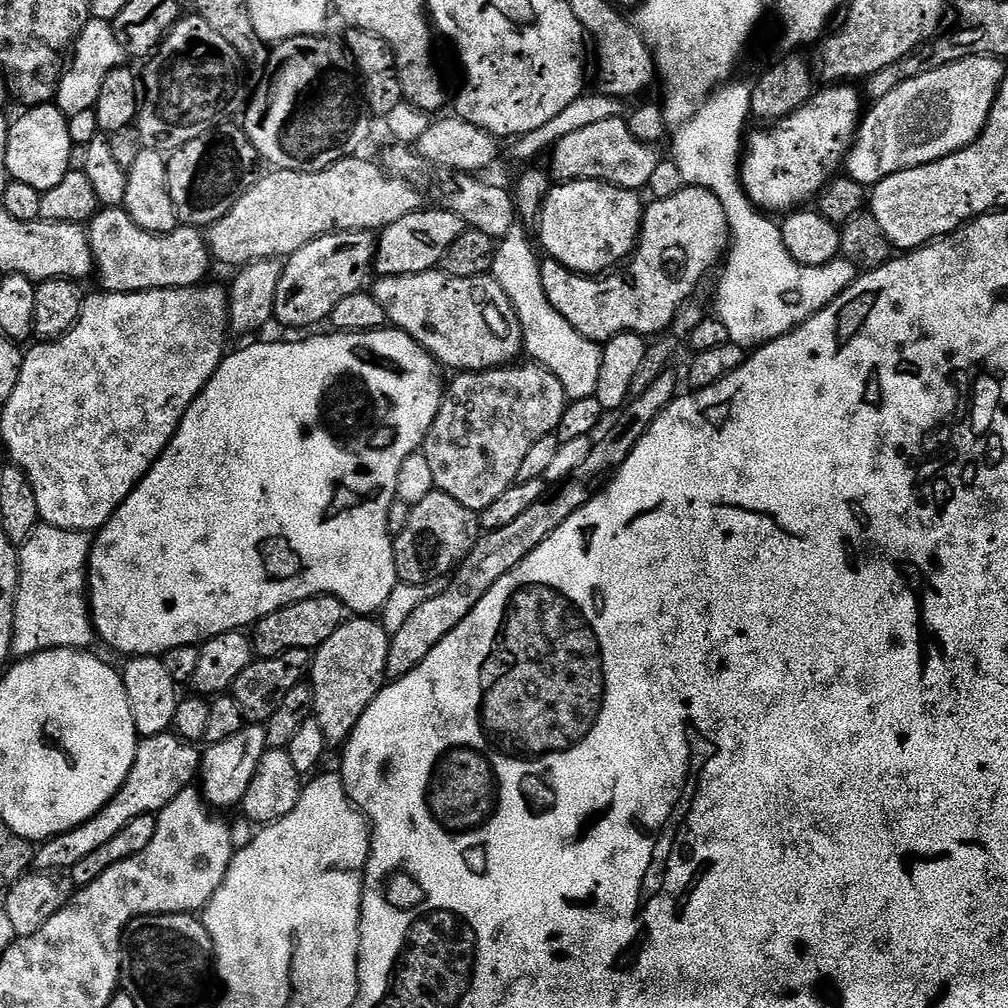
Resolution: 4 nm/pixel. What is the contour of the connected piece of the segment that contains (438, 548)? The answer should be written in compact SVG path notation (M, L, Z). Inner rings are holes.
M433 490L422 502L411 505L405 528L395 533L396 575L406 584L432 586L435 580L443 581L460 567L481 535L481 517L477 513L462 506L462 502L454 502L450 494Z

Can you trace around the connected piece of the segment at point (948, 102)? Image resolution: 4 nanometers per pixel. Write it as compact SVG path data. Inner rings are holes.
M967 56L938 70L930 70L930 74L910 78L910 82L902 82L902 86L890 90L890 94L875 101L871 105L872 109L869 112L867 109L861 119L846 157L846 175L859 184L874 186L890 174L929 164L949 156L951 152L959 152L967 144L973 144L986 126L1000 83L1006 79L1004 64L1003 59L995 56Z

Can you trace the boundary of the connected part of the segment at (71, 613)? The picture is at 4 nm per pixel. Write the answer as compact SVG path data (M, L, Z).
M41 523L28 536L20 554L20 585L14 614L13 657L23 658L51 648L91 649L94 641L92 613L86 595L88 555L93 537Z

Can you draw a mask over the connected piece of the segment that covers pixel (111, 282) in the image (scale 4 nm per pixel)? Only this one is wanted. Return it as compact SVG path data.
M123 207L97 211L86 228L92 247L95 275L106 292L149 292L163 288L194 288L205 283L208 267L214 261L201 229L177 226L173 232L159 236L142 230L128 217Z

